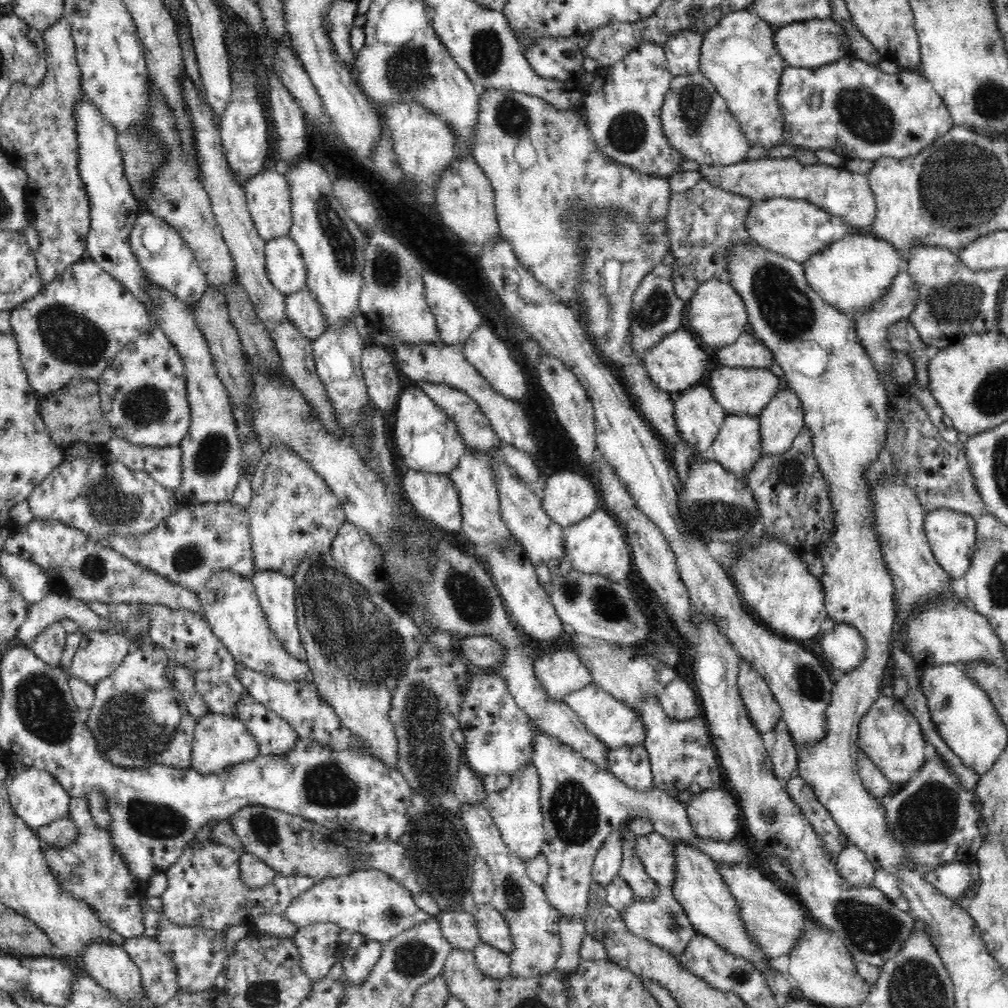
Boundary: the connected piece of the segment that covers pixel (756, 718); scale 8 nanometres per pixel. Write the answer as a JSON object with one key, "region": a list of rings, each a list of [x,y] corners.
{"region":[[[741,658],[738,673],[738,690],[742,703],[748,707],[753,725],[762,733],[772,732],[781,718],[782,709],[761,674]]]}

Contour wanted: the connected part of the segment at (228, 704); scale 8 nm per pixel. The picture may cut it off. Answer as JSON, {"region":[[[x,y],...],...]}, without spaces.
{"region":[[[163,604],[151,605],[150,615],[147,636],[164,647],[170,661],[192,669],[196,689],[202,694],[209,711],[234,717],[238,704],[242,702],[242,698],[248,698],[249,693],[238,680],[239,665],[222,641],[213,633],[205,615],[189,610],[172,610]]]}

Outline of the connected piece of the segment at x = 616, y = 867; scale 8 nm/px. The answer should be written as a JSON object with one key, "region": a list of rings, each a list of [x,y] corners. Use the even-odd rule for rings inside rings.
{"region":[[[622,829],[614,830],[598,849],[593,862],[591,879],[600,886],[608,886],[614,880],[614,876],[619,874],[623,861],[622,834]]]}

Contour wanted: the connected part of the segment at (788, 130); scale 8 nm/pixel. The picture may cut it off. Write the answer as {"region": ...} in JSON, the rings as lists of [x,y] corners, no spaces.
{"region":[[[844,56],[818,68],[786,66],[780,83],[778,102],[784,117],[782,142],[812,151],[827,148],[843,158],[874,161],[882,157],[906,158],[920,154],[954,125],[944,101],[918,70],[886,74],[877,65]]]}

